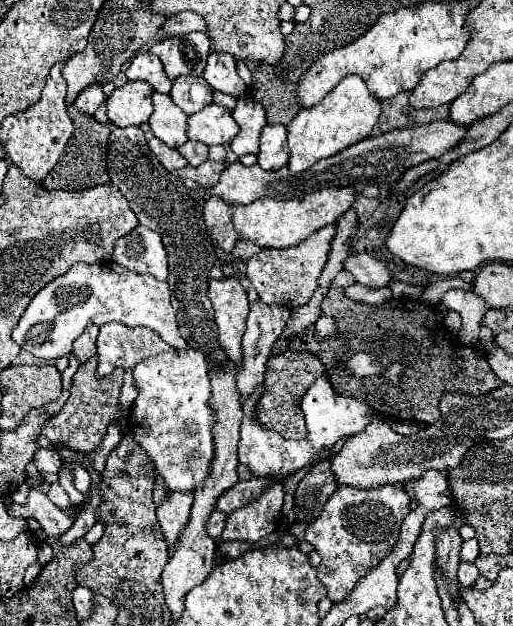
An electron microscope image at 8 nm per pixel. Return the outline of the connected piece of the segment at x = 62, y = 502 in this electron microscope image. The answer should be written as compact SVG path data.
M51 483L51 489L49 489L49 499L51 499L51 503L55 505L55 507L59 507L61 511L67 511L67 513L71 513L71 515L75 515L75 517L79 517L79 513L85 509L85 505L89 503L89 501L85 501L85 503L79 503L79 505L73 505L71 501L69 501L69 495L65 493L65 489L59 485L59 483Z

